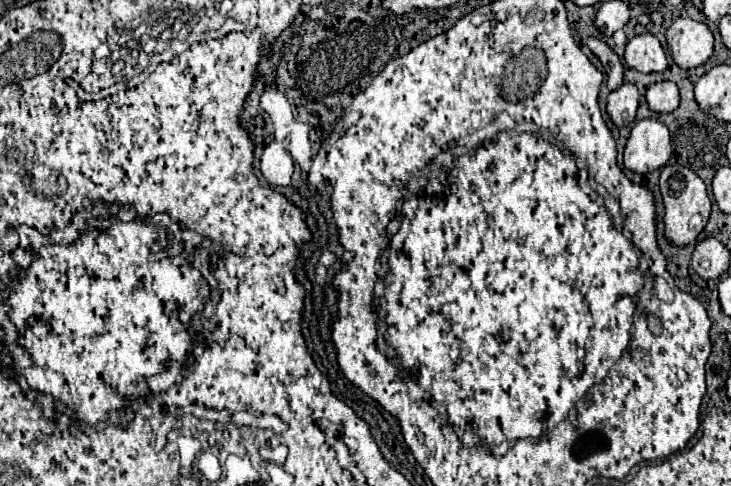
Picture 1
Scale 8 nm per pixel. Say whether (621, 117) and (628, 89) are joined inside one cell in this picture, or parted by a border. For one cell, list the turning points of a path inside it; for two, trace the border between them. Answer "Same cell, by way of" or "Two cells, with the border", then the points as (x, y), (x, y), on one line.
Same cell, by way of (620, 104)

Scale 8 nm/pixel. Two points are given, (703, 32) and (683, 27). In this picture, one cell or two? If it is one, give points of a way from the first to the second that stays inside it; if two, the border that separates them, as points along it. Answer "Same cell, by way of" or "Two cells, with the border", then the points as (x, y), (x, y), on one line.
Same cell, by way of (692, 34)

